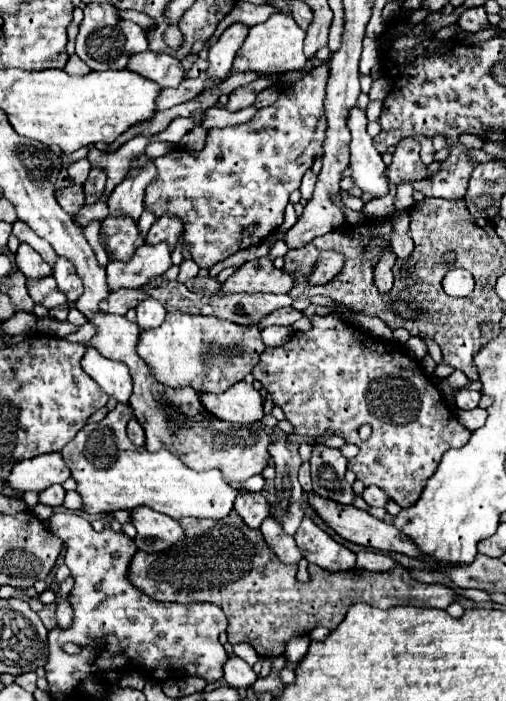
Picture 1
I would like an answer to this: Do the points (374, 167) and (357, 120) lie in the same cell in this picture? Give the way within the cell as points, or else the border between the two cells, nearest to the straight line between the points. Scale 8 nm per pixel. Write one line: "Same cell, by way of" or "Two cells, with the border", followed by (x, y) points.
Same cell, by way of (368, 167)

